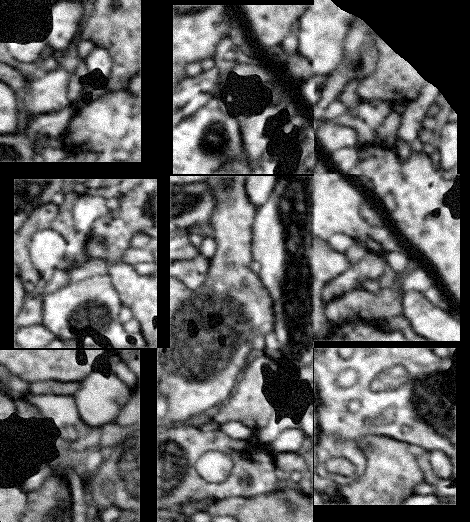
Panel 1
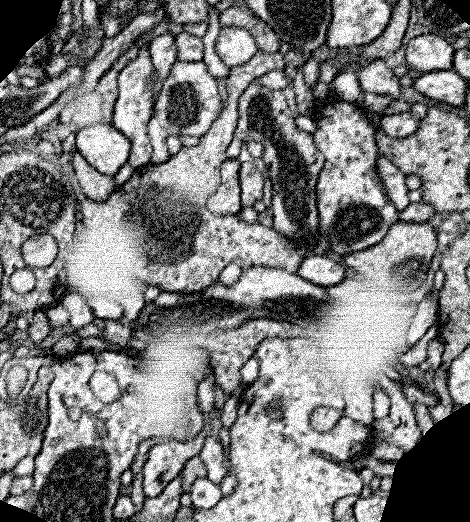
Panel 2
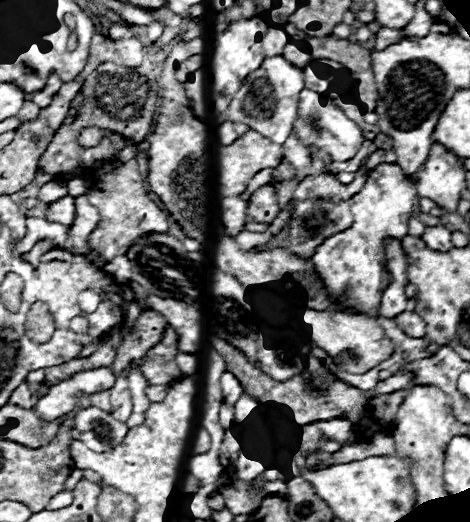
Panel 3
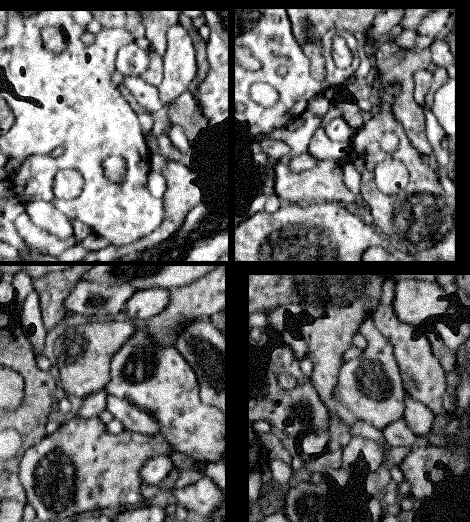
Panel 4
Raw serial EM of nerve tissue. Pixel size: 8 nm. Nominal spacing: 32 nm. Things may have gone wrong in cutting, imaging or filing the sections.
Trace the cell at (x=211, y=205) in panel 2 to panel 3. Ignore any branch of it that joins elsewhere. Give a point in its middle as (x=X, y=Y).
(x=233, y=208)

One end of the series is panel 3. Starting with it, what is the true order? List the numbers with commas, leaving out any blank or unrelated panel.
3, 1, 4, 2

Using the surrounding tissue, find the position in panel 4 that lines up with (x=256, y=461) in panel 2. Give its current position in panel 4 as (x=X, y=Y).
(x=102, y=112)

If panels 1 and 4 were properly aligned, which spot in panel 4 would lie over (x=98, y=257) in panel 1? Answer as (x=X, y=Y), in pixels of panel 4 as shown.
(x=319, y=407)

